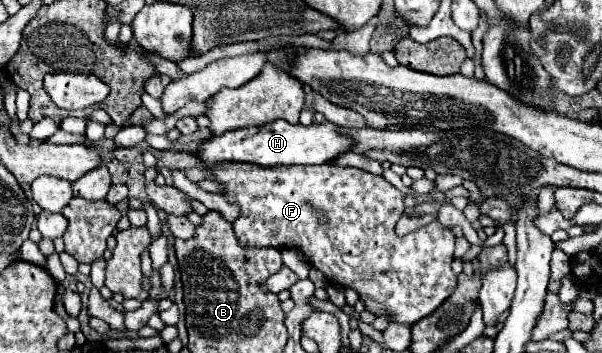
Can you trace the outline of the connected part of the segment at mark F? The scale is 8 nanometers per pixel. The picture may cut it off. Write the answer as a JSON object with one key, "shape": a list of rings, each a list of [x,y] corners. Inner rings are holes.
{"shape":[[[228,163],[228,167],[204,167],[210,175],[210,179],[222,187],[222,195],[240,207],[240,217],[232,223],[234,227],[234,233],[236,233],[236,239],[240,243],[240,247],[244,249],[264,249],[264,247],[274,247],[274,249],[298,249],[304,253],[304,259],[316,267],[318,271],[324,273],[324,277],[330,281],[330,283],[338,283],[338,285],[344,285],[344,287],[352,287],[358,291],[360,299],[366,303],[366,309],[376,313],[376,315],[392,315],[392,321],[398,321],[398,323],[406,323],[406,325],[412,325],[416,323],[418,319],[430,315],[434,309],[438,309],[448,297],[450,293],[454,291],[456,287],[456,275],[452,273],[450,269],[450,263],[452,263],[452,253],[454,253],[454,235],[450,233],[450,229],[442,227],[438,221],[432,221],[430,227],[420,227],[418,231],[412,231],[404,237],[396,235],[396,223],[400,219],[400,215],[404,213],[404,203],[402,203],[402,197],[404,193],[398,191],[396,187],[392,187],[382,175],[374,175],[374,173],[368,173],[368,171],[360,171],[356,167],[340,167],[336,163],[326,163],[322,165],[282,165],[274,167],[248,167],[248,163]]]}

